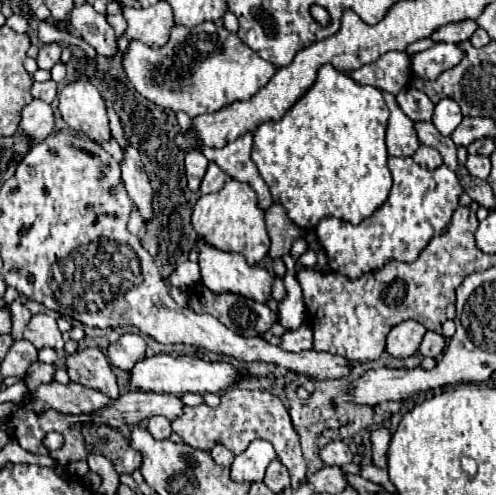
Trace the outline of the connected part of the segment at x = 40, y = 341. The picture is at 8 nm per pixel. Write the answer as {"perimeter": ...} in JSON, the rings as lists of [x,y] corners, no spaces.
{"perimeter":[[[34,315],[28,323],[28,327],[24,329],[24,339],[28,339],[32,345],[36,345],[36,349],[52,347],[58,351],[64,347],[62,333],[58,331],[56,319],[48,317],[48,315]]]}

